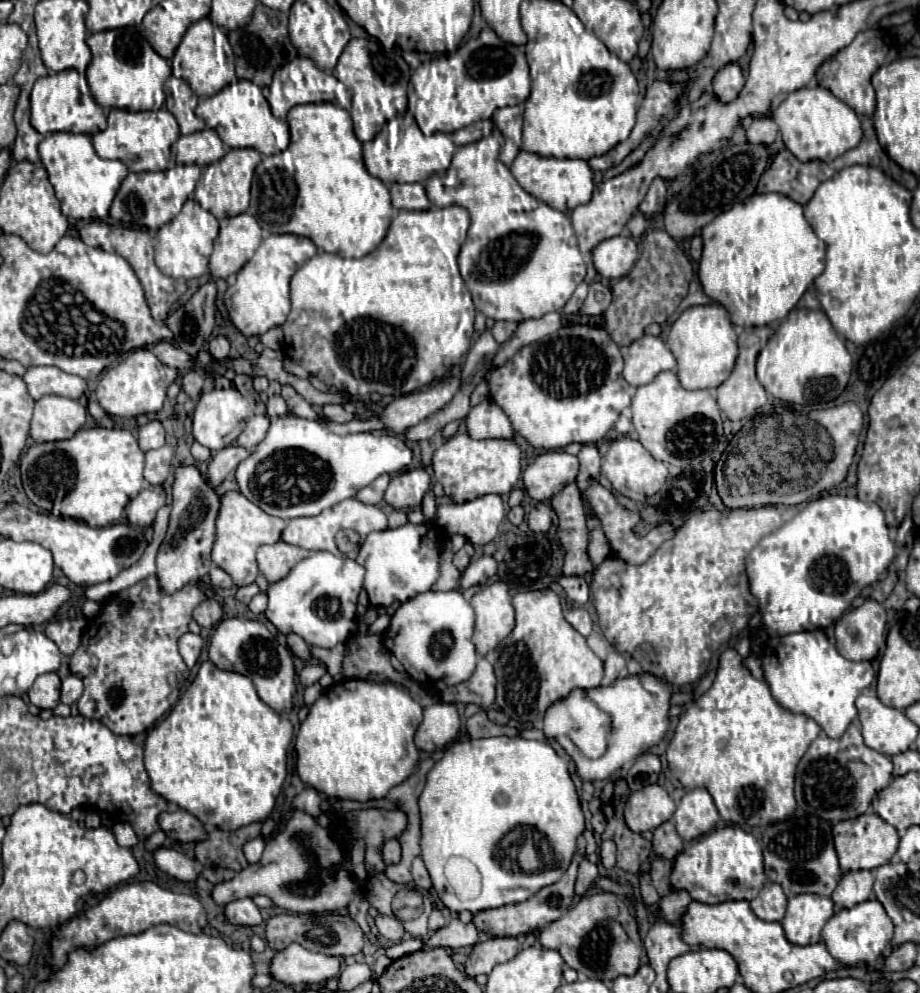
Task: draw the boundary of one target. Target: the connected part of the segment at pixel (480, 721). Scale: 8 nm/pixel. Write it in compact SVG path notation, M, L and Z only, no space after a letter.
M480 710L478 714L470 716L466 720L466 730L468 730L470 738L486 738L486 736L504 736L504 734L508 734L508 728L494 724L488 718L486 710Z

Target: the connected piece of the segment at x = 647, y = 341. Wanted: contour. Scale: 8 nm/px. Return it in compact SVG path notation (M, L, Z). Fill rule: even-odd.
M644 334L636 342L628 346L624 356L624 378L632 386L648 384L660 374L662 370L674 370L676 358L672 356L670 348L658 338Z

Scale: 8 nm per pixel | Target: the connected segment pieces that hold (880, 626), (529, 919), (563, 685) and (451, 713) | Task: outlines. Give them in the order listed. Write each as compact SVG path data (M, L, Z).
M866 600L834 624L836 648L846 660L874 660L886 640L887 614L882 604Z
M574 854L572 864L568 866L568 870L560 878L560 882L556 882L552 886L544 886L532 898L518 902L518 904L506 904L506 906L494 908L494 910L482 910L482 912L474 914L474 920L472 920L474 926L488 936L518 936L518 934L528 934L534 928L544 928L550 922L554 922L556 918L562 918L570 910L570 904L574 900L574 882L576 882L576 874L578 874L578 864L584 858L586 856L582 856L582 854Z
M550 588L516 594L512 604L516 608L516 626L496 648L496 704L510 720L534 726L542 722L548 706L566 698L572 690L598 688L604 664L590 650L586 638L564 620L560 598Z
M434 704L424 708L424 720L416 730L416 746L424 752L442 750L456 740L460 730L460 716L454 704Z

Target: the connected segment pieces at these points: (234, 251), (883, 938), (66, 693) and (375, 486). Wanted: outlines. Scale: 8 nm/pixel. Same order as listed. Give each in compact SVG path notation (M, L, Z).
M238 214L220 222L214 252L210 254L212 278L228 278L236 274L256 252L262 240L262 230L250 214Z
M878 900L860 902L860 906L852 906L848 910L838 910L822 930L822 938L828 946L828 952L834 960L846 966L860 966L860 964L874 964L884 954L886 946L890 944L894 934L894 924L888 918L884 906Z
M68 674L64 680L62 680L62 696L60 696L60 702L62 704L74 704L78 698L82 696L82 680L74 674Z
M384 474L384 476L376 478L376 482L368 484L366 488L362 488L362 490L356 494L356 498L362 500L362 502L366 502L366 504L380 504L382 498L384 498L384 492L386 492L388 482L390 482L390 476Z

